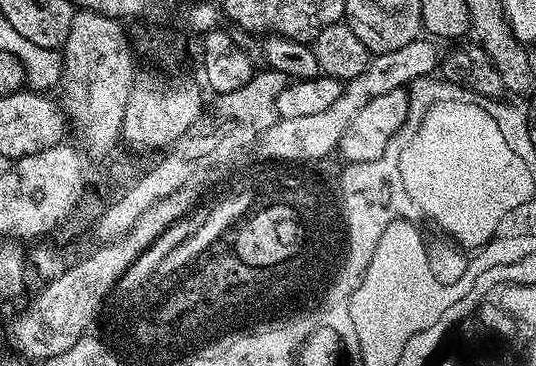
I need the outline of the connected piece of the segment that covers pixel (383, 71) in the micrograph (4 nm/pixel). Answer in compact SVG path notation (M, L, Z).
M418 38L407 42L407 46L399 46L399 50L382 52L374 55L369 61L367 70L359 74L359 78L348 81L342 87L339 98L328 110L319 114L311 114L304 118L278 118L271 127L267 129L264 138L264 153L282 157L301 157L324 155L332 157L341 147L341 139L347 131L347 125L371 98L379 98L379 94L387 94L391 90L399 90L413 83L414 80L423 80L432 77L439 68L439 57L437 58L438 45L429 38Z

